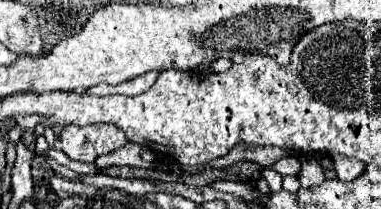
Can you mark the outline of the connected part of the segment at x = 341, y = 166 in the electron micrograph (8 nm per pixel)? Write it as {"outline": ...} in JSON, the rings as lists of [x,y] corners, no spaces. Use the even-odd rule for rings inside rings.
{"outline":[[[337,154],[337,156],[331,156],[331,160],[333,160],[335,172],[341,180],[355,180],[365,170],[363,162],[359,162],[357,158],[347,158],[347,156]]]}

